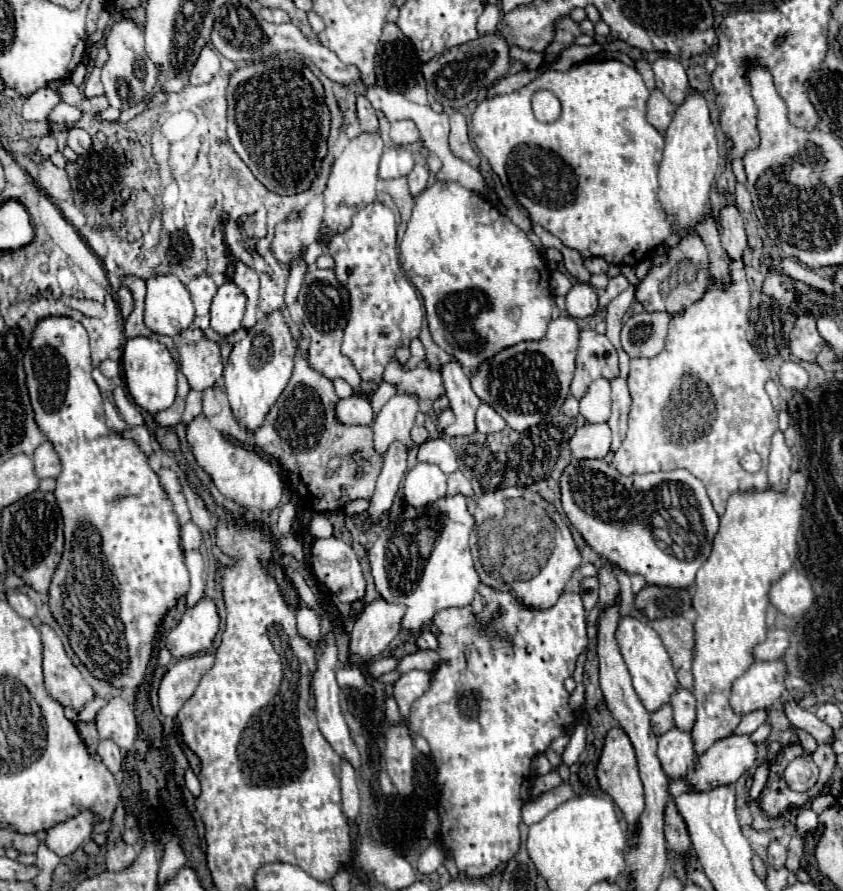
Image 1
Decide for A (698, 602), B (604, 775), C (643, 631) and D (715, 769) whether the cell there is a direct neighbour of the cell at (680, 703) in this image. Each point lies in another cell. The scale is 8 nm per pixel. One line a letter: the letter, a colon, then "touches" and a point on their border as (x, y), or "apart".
A: touches (695, 710)
B: apart
C: touches (672, 693)
D: apart

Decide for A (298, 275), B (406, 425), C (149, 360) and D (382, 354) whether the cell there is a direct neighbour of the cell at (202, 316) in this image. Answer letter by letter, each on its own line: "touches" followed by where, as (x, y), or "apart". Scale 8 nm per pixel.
A: apart
B: apart
C: apart
D: apart

